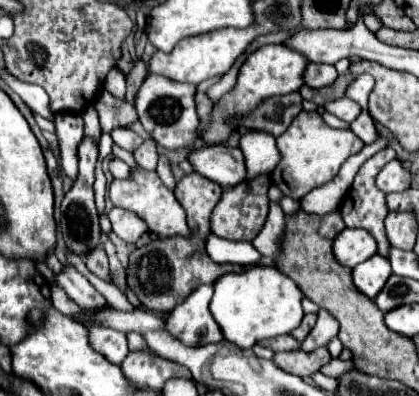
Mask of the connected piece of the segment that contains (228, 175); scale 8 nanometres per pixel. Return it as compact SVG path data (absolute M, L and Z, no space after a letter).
M222 144L204 146L204 148L190 150L188 160L194 172L220 184L222 188L230 188L244 182L246 166L240 148L222 146Z

